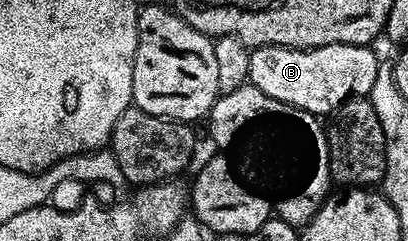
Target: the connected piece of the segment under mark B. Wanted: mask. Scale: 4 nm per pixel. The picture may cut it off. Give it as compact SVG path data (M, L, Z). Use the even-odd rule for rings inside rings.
M268 44L250 51L251 70L249 83L255 85L267 98L287 102L299 110L307 110L318 118L325 118L328 112L336 113L345 103L354 98L368 97L375 83L379 56L373 53L372 47L363 44L332 44L318 48L284 48Z

